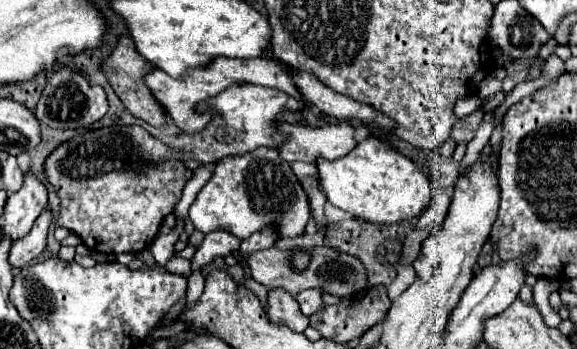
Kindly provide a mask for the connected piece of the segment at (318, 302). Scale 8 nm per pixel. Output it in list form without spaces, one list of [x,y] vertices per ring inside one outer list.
[[[306,289],[302,293],[296,295],[298,303],[300,303],[300,309],[304,315],[314,315],[316,311],[320,311],[324,305],[322,305],[322,291],[318,289]]]

